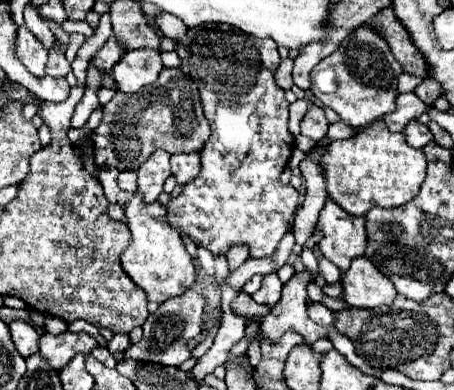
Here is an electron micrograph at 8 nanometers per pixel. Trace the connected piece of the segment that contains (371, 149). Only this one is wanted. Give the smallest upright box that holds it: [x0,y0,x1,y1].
[323,119,425,215]

